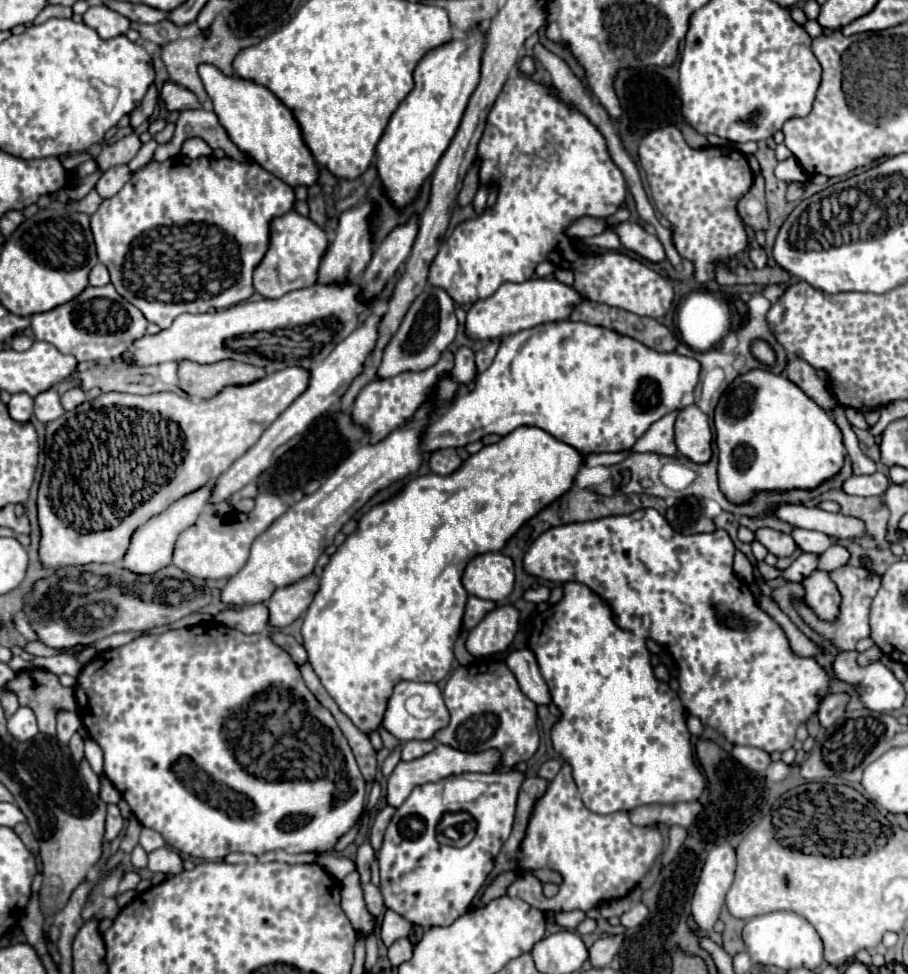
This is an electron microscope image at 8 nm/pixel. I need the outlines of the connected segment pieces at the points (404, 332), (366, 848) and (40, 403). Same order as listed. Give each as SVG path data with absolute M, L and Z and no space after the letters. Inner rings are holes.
M426 285L426 289L416 297L408 309L400 329L394 333L390 343L384 347L382 361L376 369L376 379L388 379L404 371L424 371L438 363L442 353L454 341L458 331L458 321L454 315L454 301L446 291Z
M364 841L364 843L358 847L358 851L356 851L356 861L354 861L354 863L356 863L356 869L358 869L358 873L360 873L362 883L368 883L368 881L370 881L370 865L372 865L374 857L376 857L376 853L374 853L370 841Z
M54 389L46 391L44 395L38 395L34 399L34 415L42 423L50 423L50 421L58 419L60 415L64 415L64 407L60 403L60 395Z

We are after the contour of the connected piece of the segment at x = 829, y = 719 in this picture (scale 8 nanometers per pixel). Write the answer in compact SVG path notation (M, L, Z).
M846 691L828 695L828 697L822 701L820 709L818 709L818 719L820 719L820 723L822 723L824 727L830 727L836 719L844 717L848 703L850 703L850 693L846 693Z

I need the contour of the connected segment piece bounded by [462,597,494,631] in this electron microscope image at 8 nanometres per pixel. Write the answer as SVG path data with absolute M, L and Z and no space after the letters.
M468 597L468 603L466 603L466 611L464 611L464 629L472 629L476 627L476 623L480 623L480 619L494 609L494 603L492 601L486 601L486 599L480 599L480 597Z

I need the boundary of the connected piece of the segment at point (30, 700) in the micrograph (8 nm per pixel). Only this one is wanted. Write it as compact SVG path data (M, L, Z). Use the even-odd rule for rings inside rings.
M38 667L16 673L16 677L4 689L12 691L18 697L20 707L28 707L34 711L38 719L38 729L44 735L56 735L56 707L76 709L74 689L64 687L58 681L58 675Z

